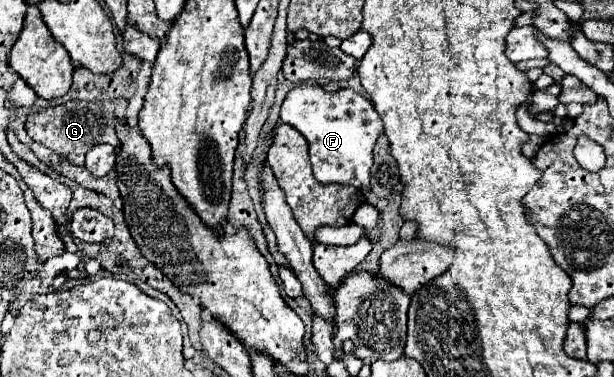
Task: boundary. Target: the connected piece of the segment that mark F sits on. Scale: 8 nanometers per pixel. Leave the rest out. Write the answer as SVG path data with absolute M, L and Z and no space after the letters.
M299 85L285 97L281 121L295 127L307 139L313 175L319 183L353 185L361 191L371 189L373 147L383 133L383 121L369 99L351 89L327 93L319 85Z

